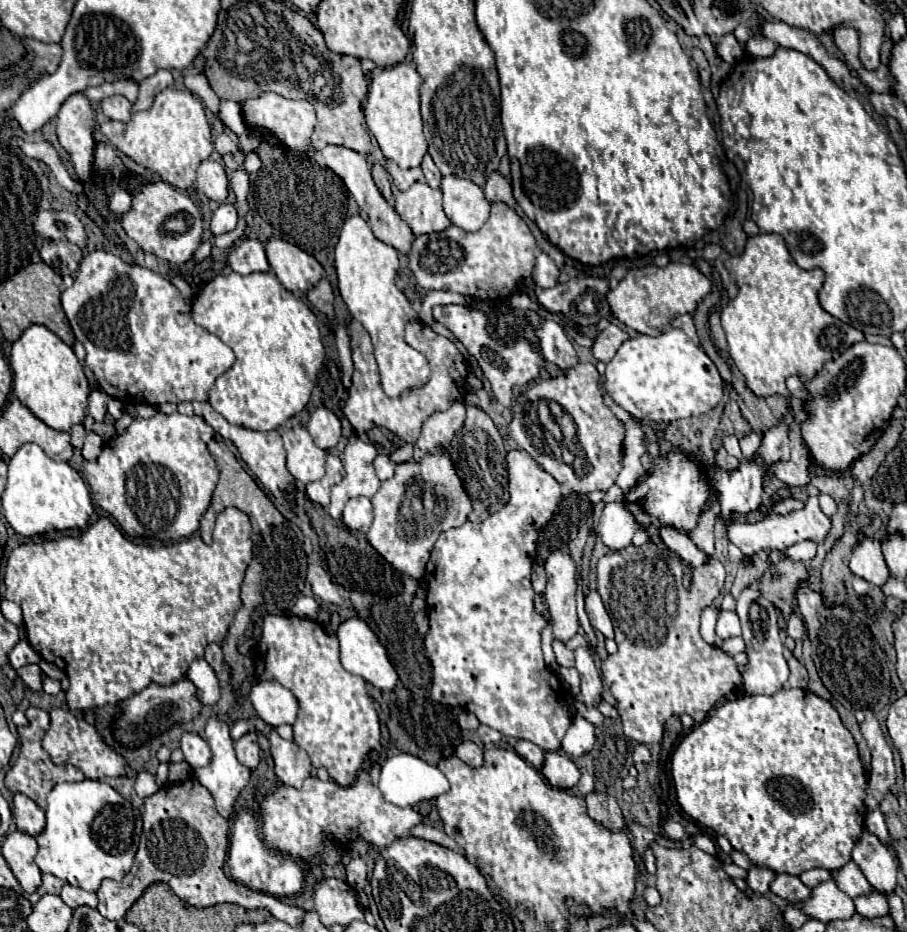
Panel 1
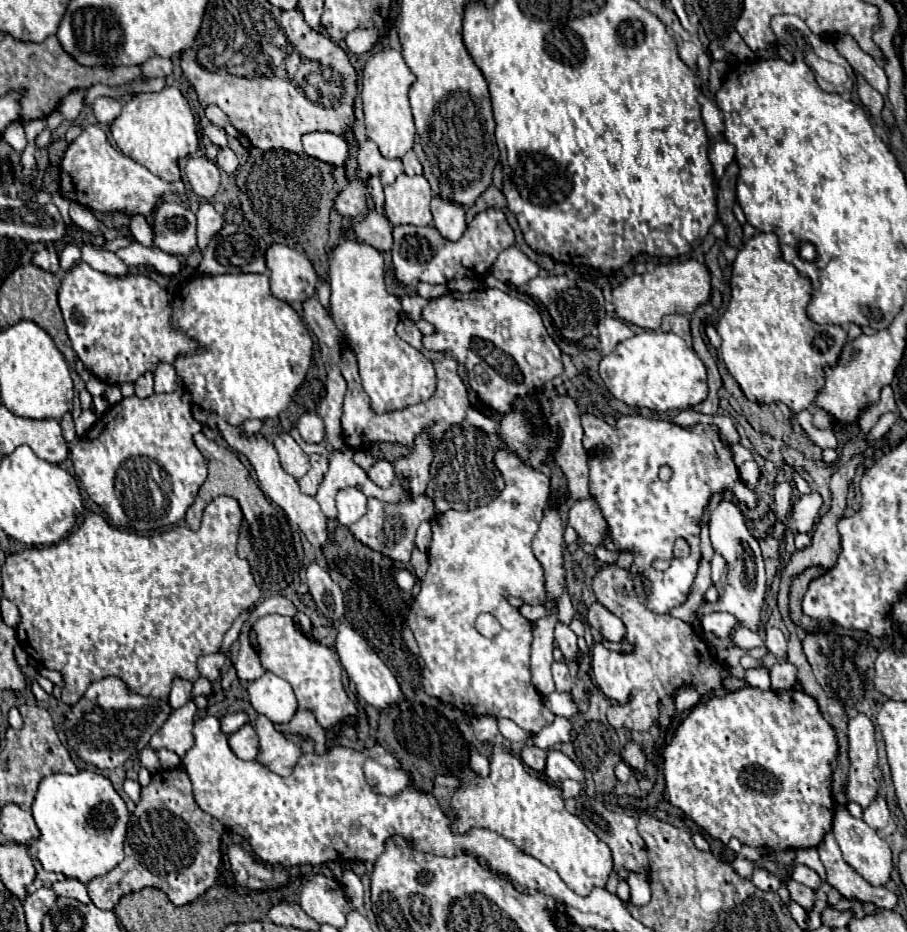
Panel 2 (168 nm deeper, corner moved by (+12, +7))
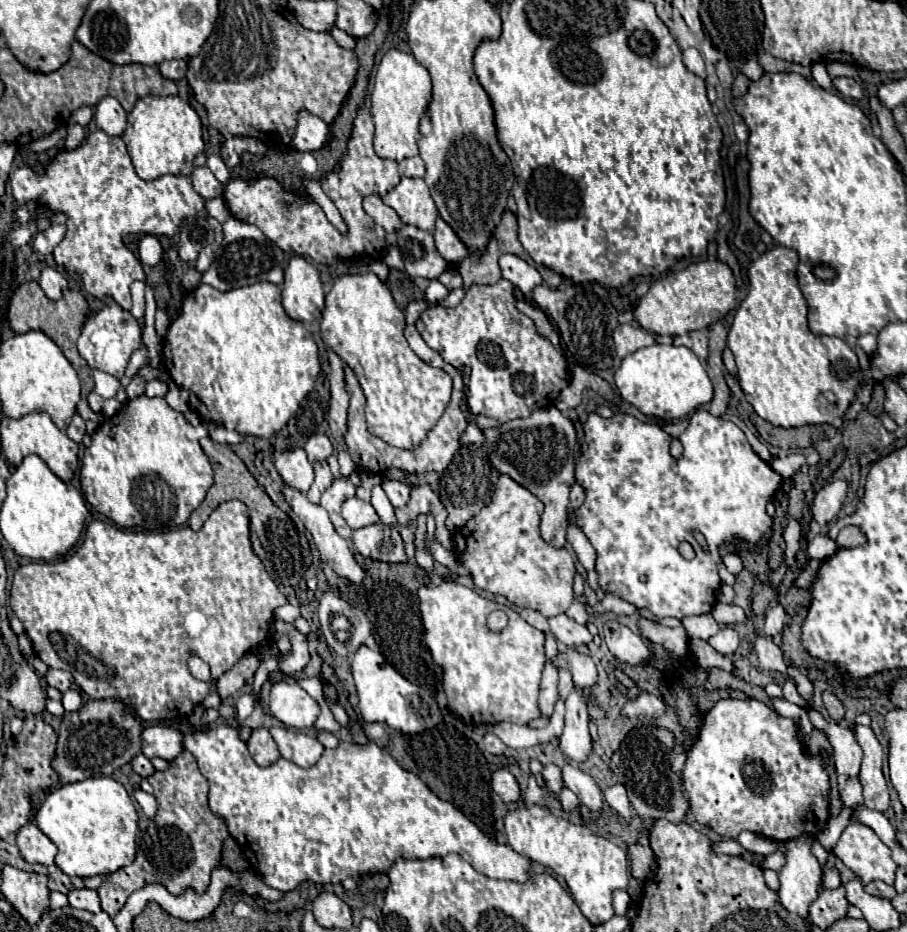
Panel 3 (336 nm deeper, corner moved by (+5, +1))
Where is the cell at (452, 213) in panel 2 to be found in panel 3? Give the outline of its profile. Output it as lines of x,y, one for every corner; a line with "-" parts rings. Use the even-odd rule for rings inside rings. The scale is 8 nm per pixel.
442,218
436,220
434,244
436,244
436,250
442,254
442,258
448,262
450,268
460,266
460,262
468,256
466,246
460,242
460,238
454,234
454,230

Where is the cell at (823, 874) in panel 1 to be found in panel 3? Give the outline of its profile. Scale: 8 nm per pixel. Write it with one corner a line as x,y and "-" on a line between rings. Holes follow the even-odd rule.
832,866
828,872
824,872
822,884
824,884
824,888
838,888
840,886
840,872
838,872
838,868

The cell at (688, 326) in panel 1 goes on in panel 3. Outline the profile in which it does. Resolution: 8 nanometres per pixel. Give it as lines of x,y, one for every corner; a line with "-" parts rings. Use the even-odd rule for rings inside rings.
704,330
690,332
690,334
684,334
684,336
676,336
674,344
690,348
702,362
706,362
706,358
708,358
708,336
706,336

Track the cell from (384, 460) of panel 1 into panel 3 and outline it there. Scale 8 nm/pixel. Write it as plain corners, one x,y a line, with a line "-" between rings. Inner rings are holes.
390,480
390,482
384,482
382,484
386,496
390,498
392,506
394,508
402,508
408,504
408,498
410,498
410,488
404,484
404,482
396,482
396,480

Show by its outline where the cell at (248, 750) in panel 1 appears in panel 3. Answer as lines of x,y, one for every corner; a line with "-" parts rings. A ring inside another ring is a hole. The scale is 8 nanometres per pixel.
256,728
248,740
248,750
258,766
270,766
280,758
278,746
266,728

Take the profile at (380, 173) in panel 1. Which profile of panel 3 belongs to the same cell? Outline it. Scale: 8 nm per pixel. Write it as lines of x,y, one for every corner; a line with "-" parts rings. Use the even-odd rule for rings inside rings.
376,194
364,198
364,210
366,210
366,214
368,214
378,226
382,226
386,232
398,232
398,230
402,228
402,222
400,222
398,214
396,214
390,206
386,206
386,204
382,202
382,198
376,196

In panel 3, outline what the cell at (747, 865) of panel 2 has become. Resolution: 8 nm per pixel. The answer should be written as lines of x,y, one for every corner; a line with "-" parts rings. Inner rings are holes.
774,852
774,854
766,856
766,860
764,860
764,866
762,866
762,868
770,868
770,870
776,870
776,872
778,872
778,870
784,866
784,862
786,862
784,854
782,854
782,852

